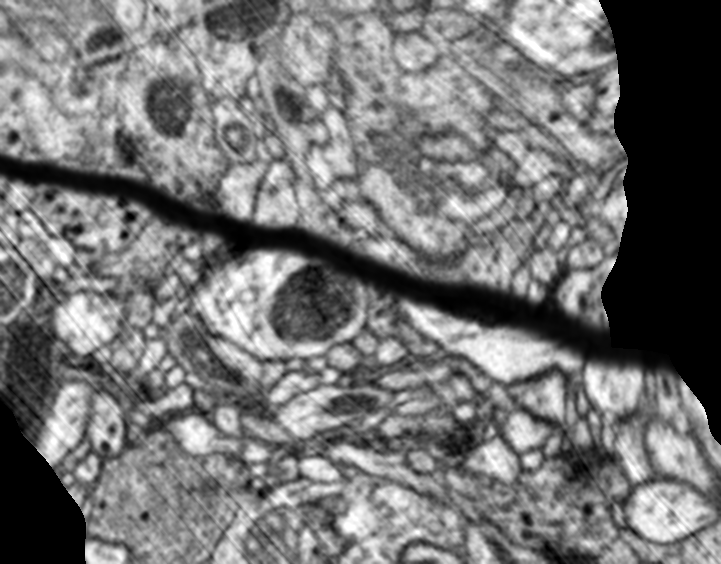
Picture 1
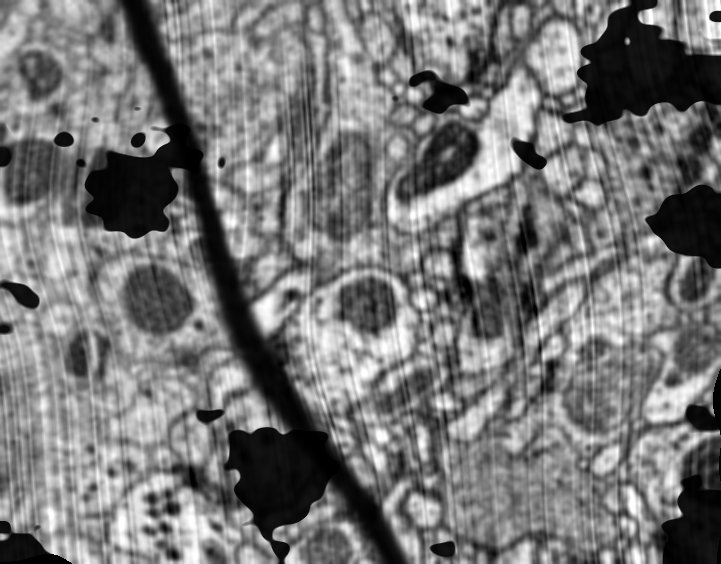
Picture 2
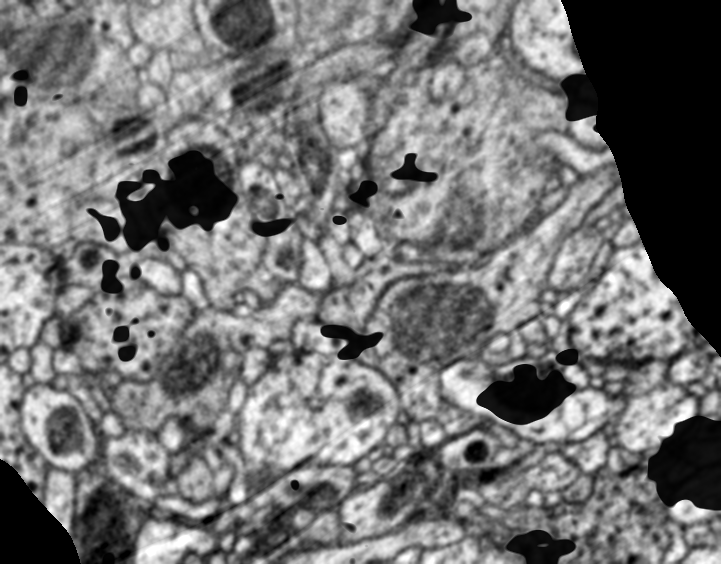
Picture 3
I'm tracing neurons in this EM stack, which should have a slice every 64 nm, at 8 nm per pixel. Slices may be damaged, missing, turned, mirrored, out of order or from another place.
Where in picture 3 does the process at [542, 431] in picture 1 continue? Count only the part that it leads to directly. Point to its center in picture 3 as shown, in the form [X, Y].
[555, 472]

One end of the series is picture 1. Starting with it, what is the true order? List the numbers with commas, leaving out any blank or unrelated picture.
1, 2, 3

